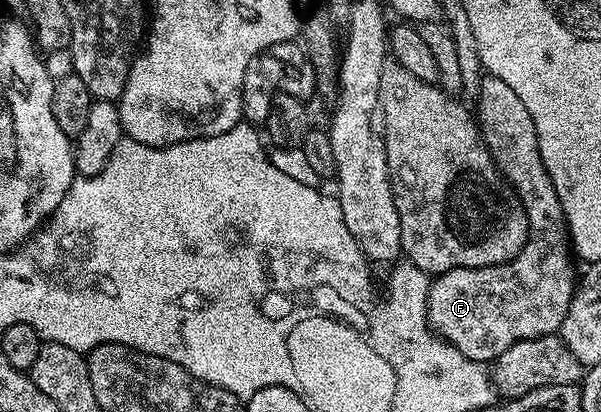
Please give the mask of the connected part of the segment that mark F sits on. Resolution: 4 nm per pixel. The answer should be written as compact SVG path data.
M490 74L484 76L477 104L479 104L479 109L477 108L479 126L483 132L485 145L492 153L493 160L502 175L512 183L514 191L525 206L525 212L529 218L529 242L531 243L529 251L533 251L533 255L537 255L537 251L541 251L541 255L547 253L549 263L553 263L553 267L549 267L549 275L553 275L553 291L549 291L549 311L521 311L521 307L517 307L517 299L513 299L513 295L505 291L505 275L497 275L497 271L480 271L478 267L452 267L450 271L436 276L430 282L429 325L433 329L433 334L450 343L455 349L459 349L459 353L463 353L468 359L474 359L476 363L488 364L519 341L560 332L563 317L573 300L575 273L573 277L574 260L571 258L571 243L567 238L565 213L561 208L555 185L549 176L549 170L545 168L545 162L539 153L535 121L531 121L531 113L527 113L527 105L519 101L511 85L499 81L499 77Z

